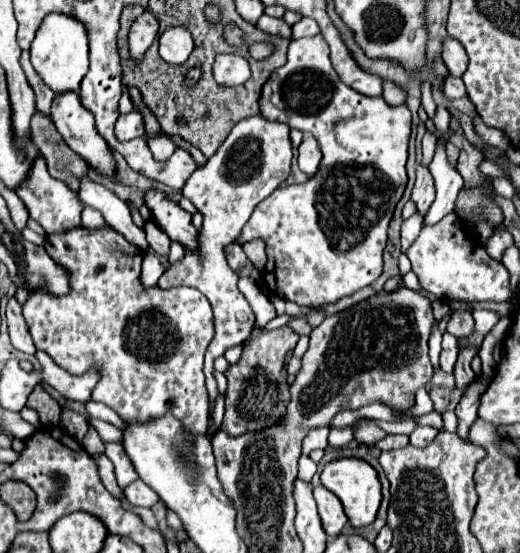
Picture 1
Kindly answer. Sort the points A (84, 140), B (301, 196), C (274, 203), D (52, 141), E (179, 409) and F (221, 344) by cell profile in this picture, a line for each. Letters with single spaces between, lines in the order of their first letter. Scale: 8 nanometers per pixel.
A
B C
D
E
F

